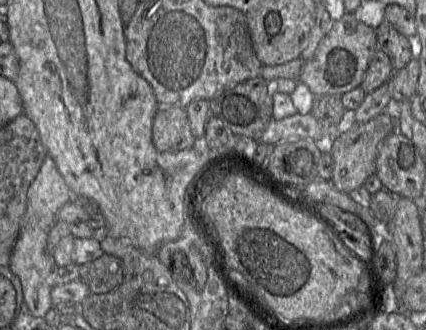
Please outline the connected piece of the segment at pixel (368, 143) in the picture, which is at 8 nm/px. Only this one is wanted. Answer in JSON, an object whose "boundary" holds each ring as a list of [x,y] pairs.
{"boundary":[[[387,109],[365,123],[355,124],[338,135],[331,147],[334,159],[331,183],[345,193],[363,186],[365,180],[376,172],[378,147],[381,141],[394,130],[396,129],[392,110]]]}

